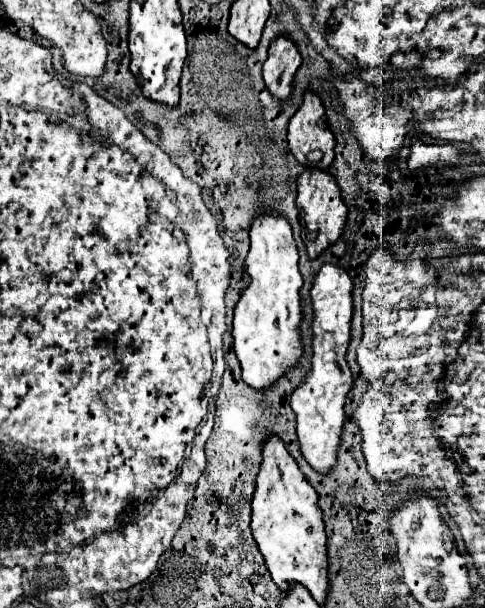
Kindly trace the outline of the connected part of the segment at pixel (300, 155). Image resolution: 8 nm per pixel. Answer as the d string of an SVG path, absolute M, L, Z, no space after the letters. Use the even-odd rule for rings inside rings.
M313 92L305 94L301 108L291 118L287 138L289 138L289 148L291 148L293 156L299 160L299 164L303 168L311 168L311 164L307 160L307 152L315 150L315 148L321 148L325 152L323 160L317 162L315 168L319 168L319 170L331 168L333 158L335 158L335 154L333 154L335 138L333 138L333 132L329 130L329 124L325 118L325 108Z

